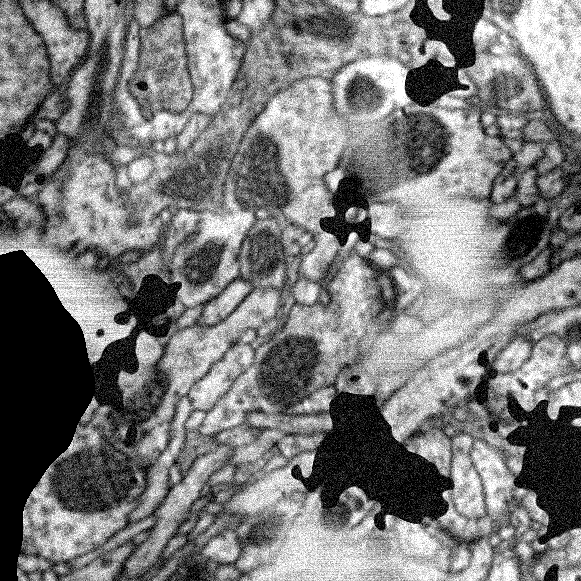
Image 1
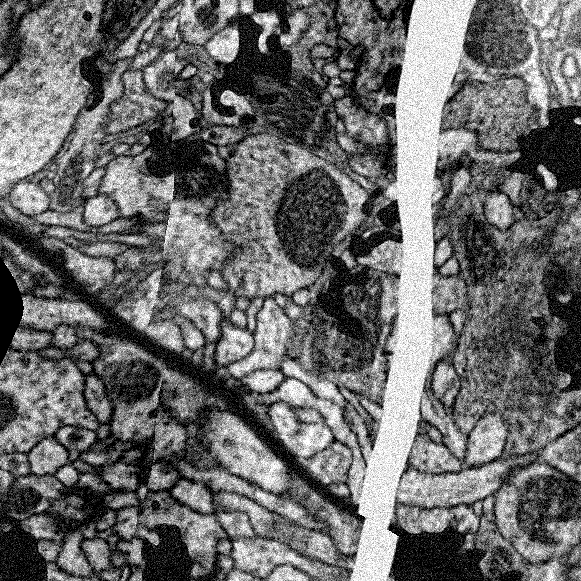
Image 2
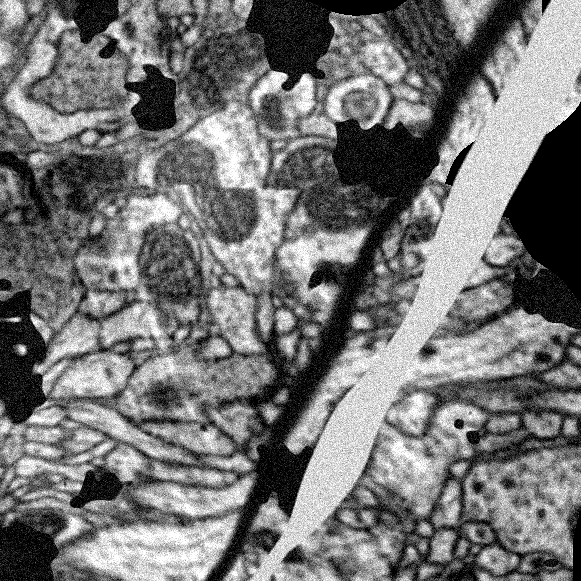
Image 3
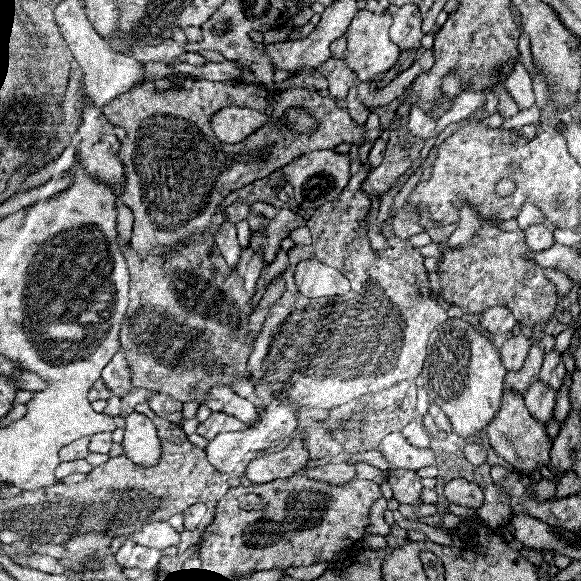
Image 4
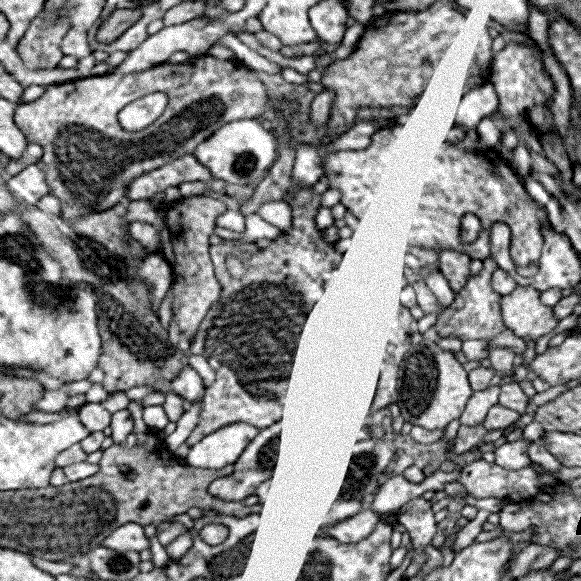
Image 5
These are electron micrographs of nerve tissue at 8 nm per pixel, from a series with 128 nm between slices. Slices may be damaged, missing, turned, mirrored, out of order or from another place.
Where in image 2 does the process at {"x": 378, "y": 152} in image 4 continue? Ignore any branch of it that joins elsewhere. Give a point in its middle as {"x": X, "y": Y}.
{"x": 180, "y": 119}

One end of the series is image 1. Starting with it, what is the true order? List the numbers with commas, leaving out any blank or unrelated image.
1, 3, 2, 5, 4

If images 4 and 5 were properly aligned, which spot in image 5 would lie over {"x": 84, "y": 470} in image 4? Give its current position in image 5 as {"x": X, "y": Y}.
{"x": 67, "y": 475}

